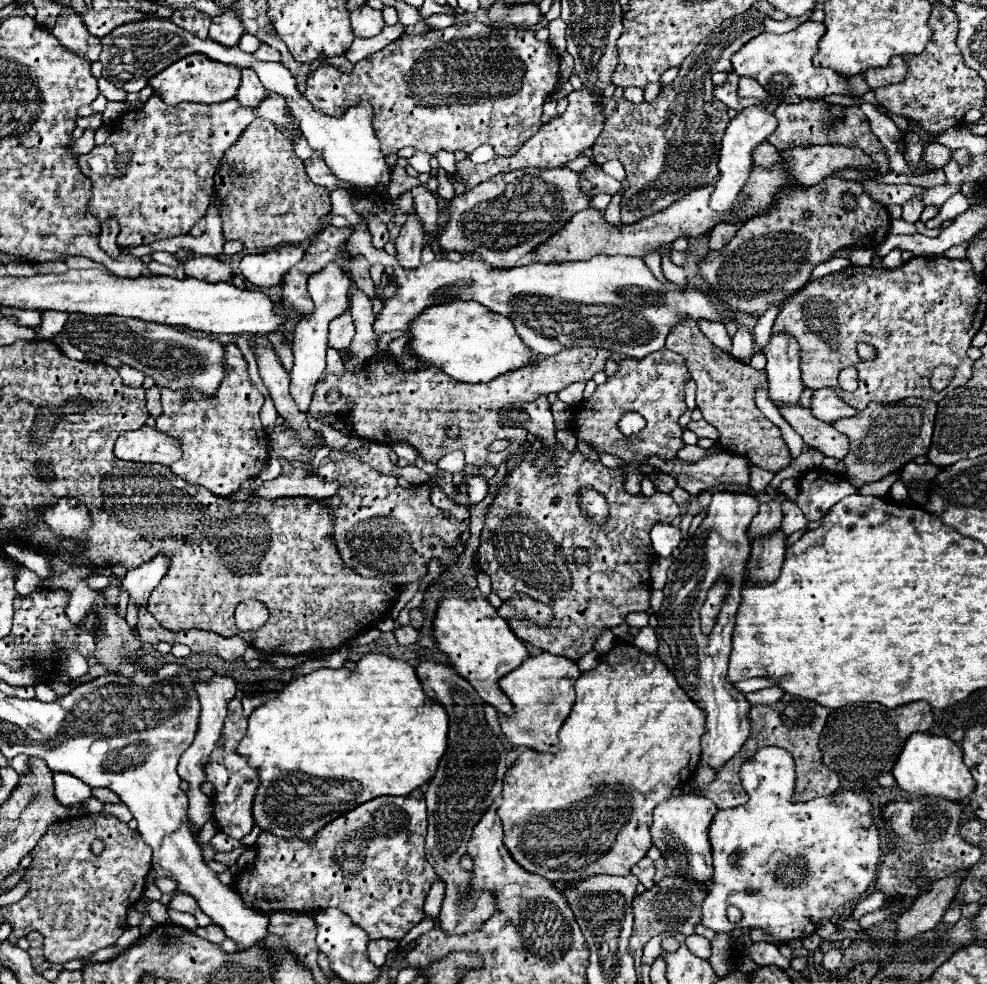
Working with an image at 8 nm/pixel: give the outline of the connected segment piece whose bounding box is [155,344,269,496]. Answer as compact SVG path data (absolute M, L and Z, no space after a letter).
M235 344L225 346L225 368L227 376L213 398L205 398L197 390L171 392L163 388L163 414L155 424L159 432L177 438L181 444L183 456L171 464L171 472L195 486L207 488L215 496L229 496L239 490L245 480L259 476L269 460L269 440L259 420L265 398L249 380L247 362Z

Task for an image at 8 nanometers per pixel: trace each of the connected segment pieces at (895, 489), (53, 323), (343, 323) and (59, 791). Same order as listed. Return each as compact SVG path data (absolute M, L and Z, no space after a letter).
M897 480L893 486L891 486L891 500L897 502L897 504L905 504L905 500L909 500L909 494L905 492L905 484L901 484L901 480Z
M43 312L41 314L41 324L37 328L39 338L49 340L49 336L57 336L57 332L61 332L61 328L65 326L67 316L69 314L65 314L65 312Z
M349 310L329 324L329 346L331 348L339 352L347 350L353 336L355 336L355 326L353 326L353 318Z
M55 772L53 780L55 780L55 798L63 806L81 804L83 800L87 800L91 796L91 788L85 782L77 780L75 776Z

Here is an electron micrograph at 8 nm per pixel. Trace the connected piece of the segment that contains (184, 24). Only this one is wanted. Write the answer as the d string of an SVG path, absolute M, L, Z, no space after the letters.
M181 8L181 10L175 10L173 12L171 22L177 24L179 28L187 30L187 32L197 34L199 38L207 38L211 16L205 16L203 12L195 10L195 8Z

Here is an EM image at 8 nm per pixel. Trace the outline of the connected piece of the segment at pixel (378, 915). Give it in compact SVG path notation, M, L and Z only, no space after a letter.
M421 790L405 798L373 798L327 824L311 842L299 838L281 840L269 832L263 832L255 844L257 860L251 870L237 878L237 890L247 906L253 904L253 908L263 912L269 912L277 906L291 912L323 910L333 906L343 910L357 926L361 926L371 940L401 940L415 924L425 918L423 902L431 884L437 880L431 864L425 860L425 836L427 814Z

